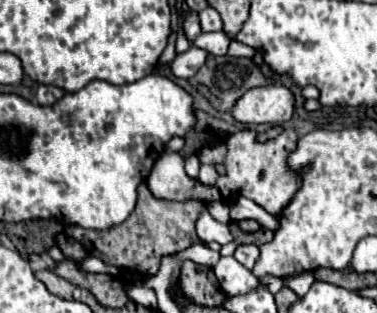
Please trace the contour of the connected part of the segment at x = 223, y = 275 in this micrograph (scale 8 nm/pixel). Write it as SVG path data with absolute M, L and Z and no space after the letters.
M233 256L229 258L221 258L217 262L217 266L213 268L219 286L223 292L227 292L229 296L237 296L237 294L247 294L251 288L257 286L257 278L245 268L241 266Z

